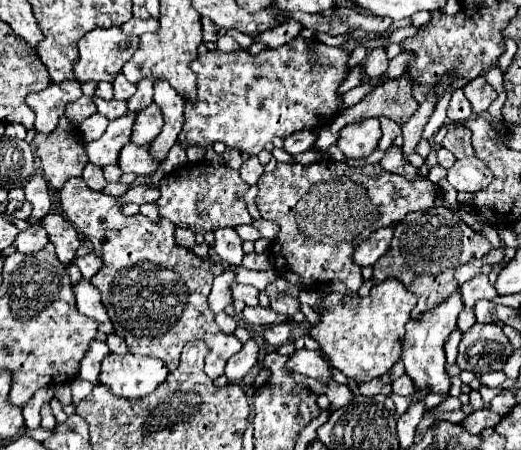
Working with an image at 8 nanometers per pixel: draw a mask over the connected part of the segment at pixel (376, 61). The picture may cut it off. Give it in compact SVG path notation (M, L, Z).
M379 47L379 49L373 49L365 63L363 63L363 73L365 73L365 81L375 81L375 79L381 79L387 71L387 57L385 57L385 49Z

